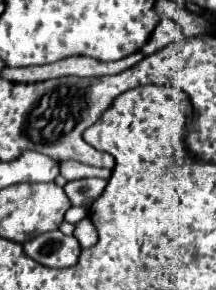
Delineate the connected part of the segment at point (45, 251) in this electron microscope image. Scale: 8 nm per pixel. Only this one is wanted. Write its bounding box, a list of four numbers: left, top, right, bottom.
[23,232,81,268]

